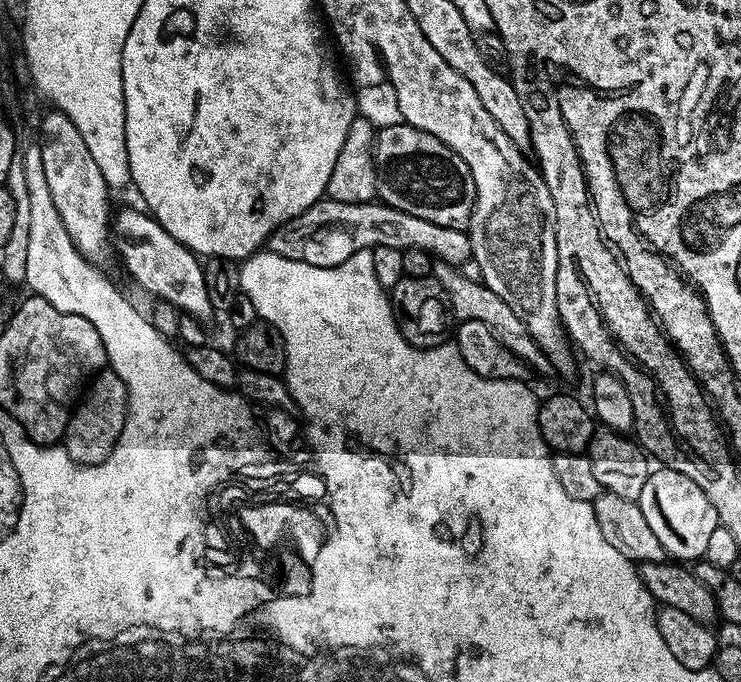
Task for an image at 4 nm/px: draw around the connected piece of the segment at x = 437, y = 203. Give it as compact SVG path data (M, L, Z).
M409 124L381 128L376 133L376 194L391 208L426 218L434 226L467 229L476 204L476 187L468 164L446 142Z

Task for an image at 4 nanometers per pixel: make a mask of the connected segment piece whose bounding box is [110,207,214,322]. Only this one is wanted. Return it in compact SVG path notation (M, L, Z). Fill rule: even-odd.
M124 208L121 212L119 209L110 229L114 252L124 259L125 270L136 279L137 286L145 288L152 298L164 300L198 321L213 319L201 257L182 246L182 242L175 240L147 211L137 208Z

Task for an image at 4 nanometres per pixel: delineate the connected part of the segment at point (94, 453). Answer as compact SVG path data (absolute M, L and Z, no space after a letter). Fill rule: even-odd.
M101 370L92 377L86 391L73 407L62 446L77 464L100 464L114 450L127 417L128 391L122 378L111 370Z

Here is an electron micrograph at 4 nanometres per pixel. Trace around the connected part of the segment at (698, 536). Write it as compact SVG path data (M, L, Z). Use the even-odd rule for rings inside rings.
M663 466L649 471L646 486L642 486L639 498L642 518L646 518L646 526L654 530L658 542L662 542L665 553L676 562L696 562L706 550L710 534L718 527L716 504L713 497L702 490L692 476L682 474L673 468Z

